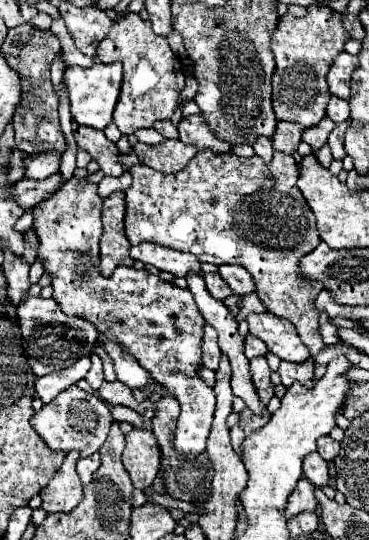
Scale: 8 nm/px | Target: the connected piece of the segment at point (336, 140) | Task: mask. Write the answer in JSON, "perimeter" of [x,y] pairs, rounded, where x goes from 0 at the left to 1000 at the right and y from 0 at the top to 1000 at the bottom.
{"perimeter":[[[938,222],[938,226],[916,230],[916,233],[894,244],[894,252],[889,252],[889,267],[894,267],[894,274],[900,274],[900,289],[916,293],[916,296],[927,296],[927,293],[938,289],[938,281],[932,281],[932,244],[943,241],[943,233],[949,233],[949,226]]]}

